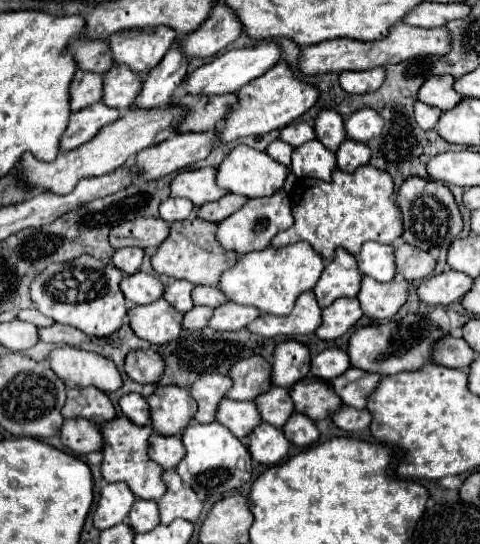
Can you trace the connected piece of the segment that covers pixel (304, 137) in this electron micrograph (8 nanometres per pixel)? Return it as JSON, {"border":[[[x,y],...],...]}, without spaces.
{"border":[[[290,122],[288,126],[284,126],[280,130],[280,140],[288,142],[292,148],[298,148],[300,144],[304,144],[308,140],[314,140],[314,138],[316,138],[314,128],[306,122]]]}

